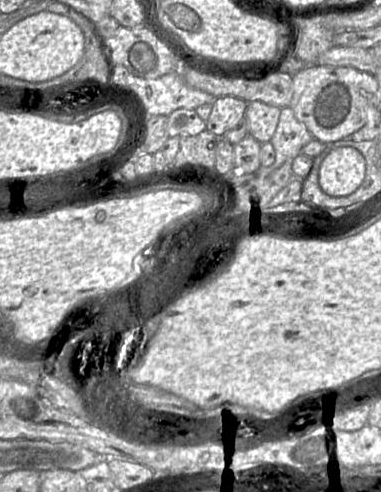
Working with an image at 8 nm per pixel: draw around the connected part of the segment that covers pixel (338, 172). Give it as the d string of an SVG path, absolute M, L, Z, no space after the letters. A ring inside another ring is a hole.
M351 146L334 148L320 165L319 185L329 196L348 196L361 185L365 172L365 159L360 151Z

